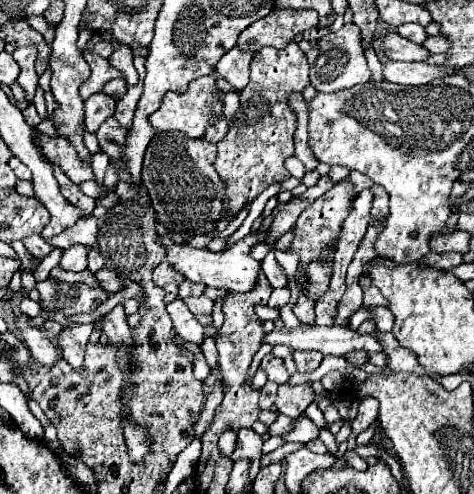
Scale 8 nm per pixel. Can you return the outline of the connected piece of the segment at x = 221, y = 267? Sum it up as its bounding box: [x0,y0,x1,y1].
[160,232,266,292]

